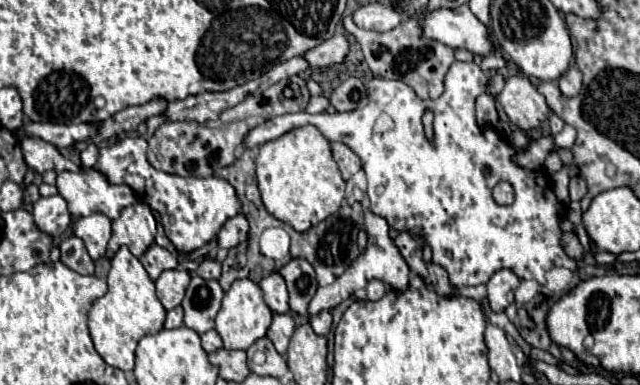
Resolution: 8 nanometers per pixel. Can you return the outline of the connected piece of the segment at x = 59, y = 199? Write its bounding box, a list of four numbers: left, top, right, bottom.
[32,195,72,239]

